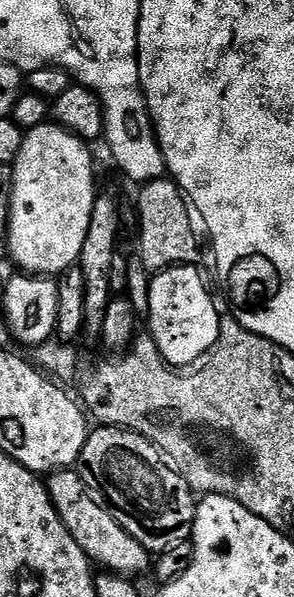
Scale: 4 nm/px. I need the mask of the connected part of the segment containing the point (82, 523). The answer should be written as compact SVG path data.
M78 468L56 469L46 478L45 484L53 507L57 507L57 515L61 515L61 523L65 523L69 535L77 539L77 547L81 547L96 566L104 565L108 574L128 579L138 578L138 573L152 568L152 554L137 543L137 539L133 539L133 535L129 535L129 531L125 531L125 527L121 527L97 499L93 499L93 495L89 495L89 487L85 487L85 479L81 479Z

